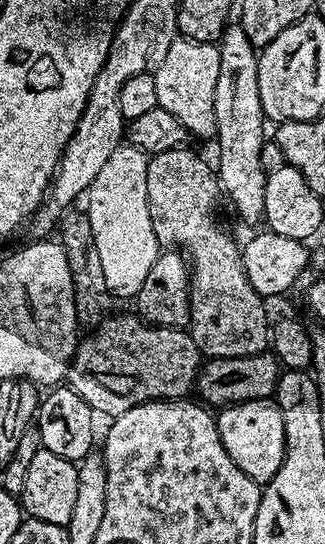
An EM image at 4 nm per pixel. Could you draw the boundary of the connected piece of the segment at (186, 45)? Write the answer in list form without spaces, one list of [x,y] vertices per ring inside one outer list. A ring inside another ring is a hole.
[[[177,38],[154,73],[156,106],[174,114],[193,137],[216,135],[214,92],[218,87],[220,49],[216,44]]]

